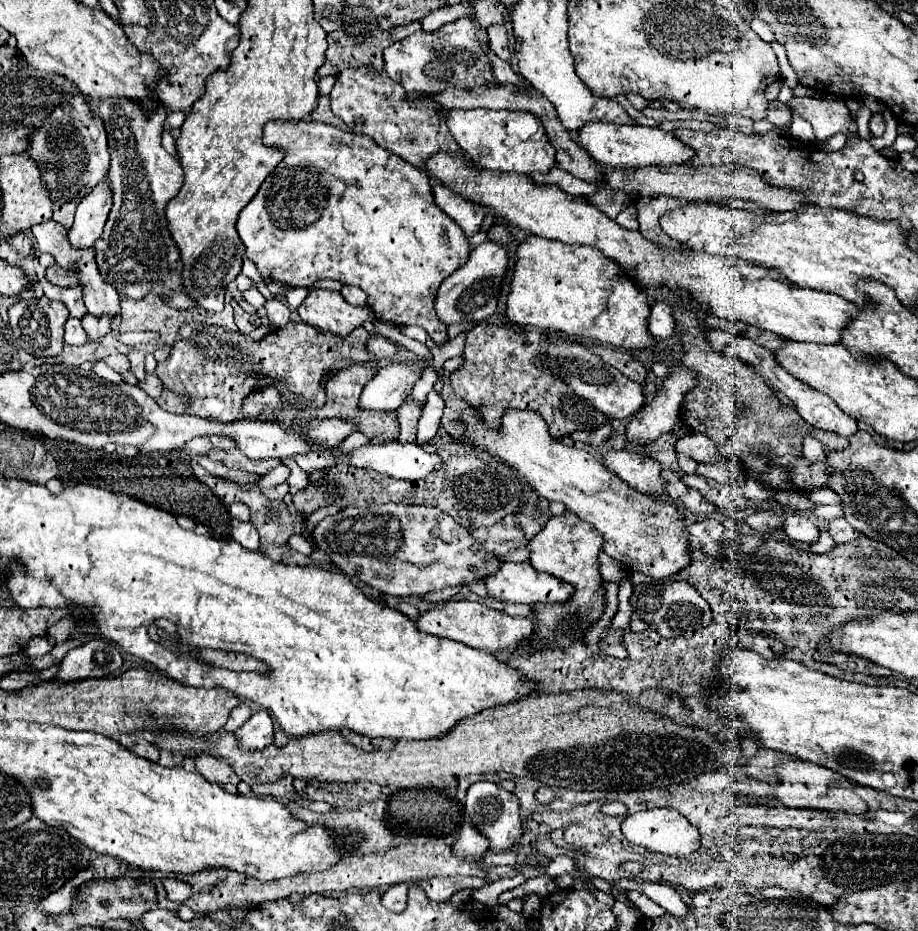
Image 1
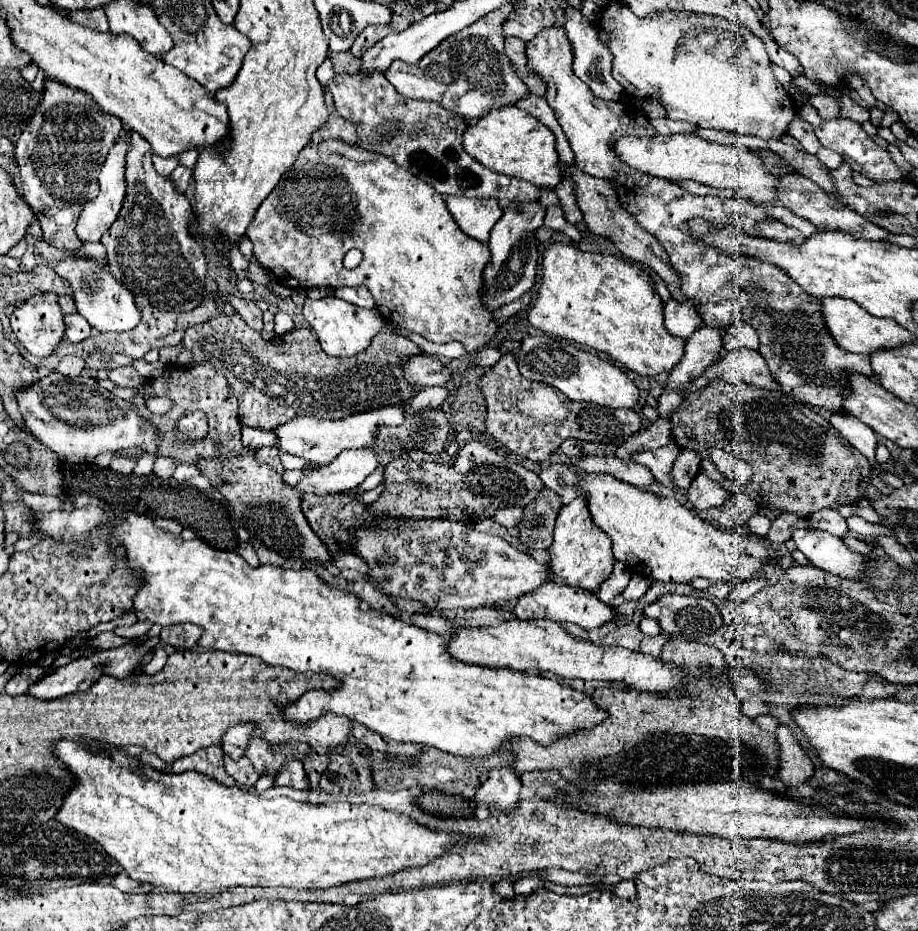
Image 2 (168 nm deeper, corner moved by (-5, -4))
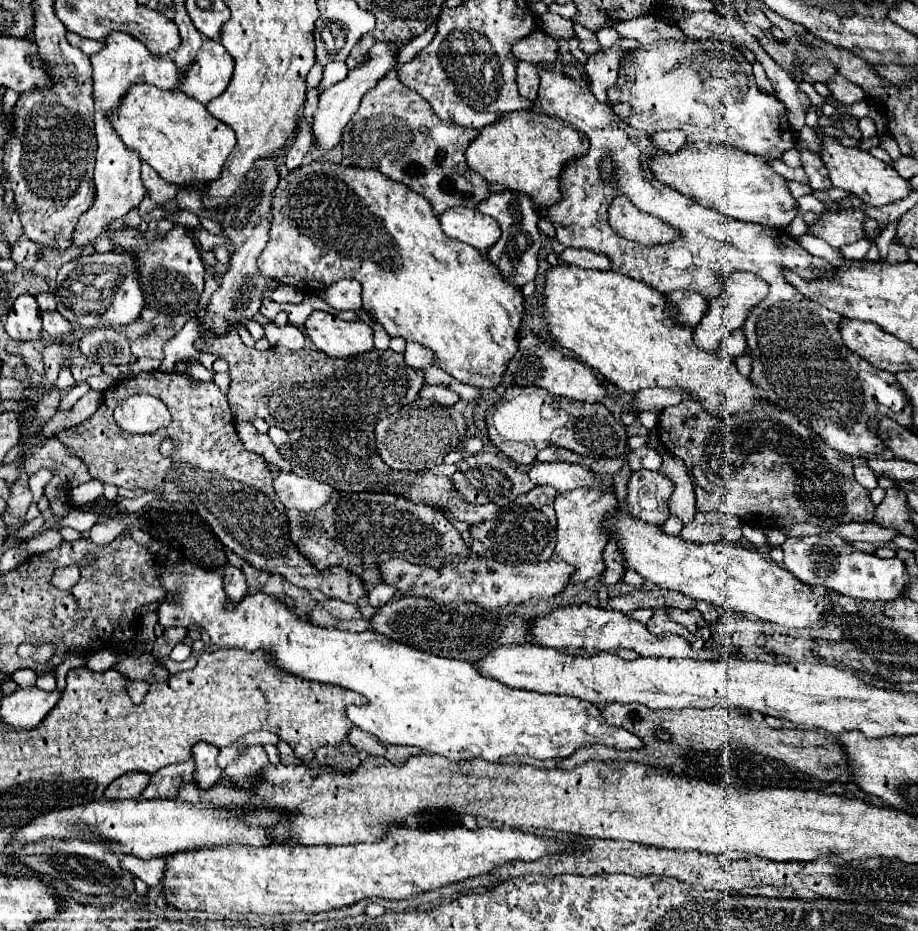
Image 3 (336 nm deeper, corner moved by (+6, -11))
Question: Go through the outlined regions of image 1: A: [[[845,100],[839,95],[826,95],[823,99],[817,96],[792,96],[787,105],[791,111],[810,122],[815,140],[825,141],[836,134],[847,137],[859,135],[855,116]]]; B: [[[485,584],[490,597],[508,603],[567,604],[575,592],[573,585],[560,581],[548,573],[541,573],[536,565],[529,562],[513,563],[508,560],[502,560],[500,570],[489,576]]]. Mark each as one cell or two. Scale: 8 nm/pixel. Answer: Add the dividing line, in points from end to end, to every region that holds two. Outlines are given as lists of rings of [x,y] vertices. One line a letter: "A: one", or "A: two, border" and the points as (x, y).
A: one
B: one

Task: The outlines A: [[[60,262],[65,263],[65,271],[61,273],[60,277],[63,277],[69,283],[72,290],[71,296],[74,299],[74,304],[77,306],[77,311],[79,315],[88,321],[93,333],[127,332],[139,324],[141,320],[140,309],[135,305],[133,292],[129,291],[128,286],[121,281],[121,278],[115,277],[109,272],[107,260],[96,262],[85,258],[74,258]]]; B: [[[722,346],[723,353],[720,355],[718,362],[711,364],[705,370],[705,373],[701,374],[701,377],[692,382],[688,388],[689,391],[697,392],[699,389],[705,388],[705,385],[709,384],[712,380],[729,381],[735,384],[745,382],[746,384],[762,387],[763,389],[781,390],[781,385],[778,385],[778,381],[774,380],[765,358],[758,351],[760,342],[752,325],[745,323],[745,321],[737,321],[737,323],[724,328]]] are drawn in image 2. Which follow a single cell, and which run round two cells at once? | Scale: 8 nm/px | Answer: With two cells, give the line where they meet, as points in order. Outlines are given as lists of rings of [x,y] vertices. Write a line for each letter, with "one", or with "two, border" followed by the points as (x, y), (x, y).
A: one
B: two, border (757, 350), (740, 347), (723, 352)

